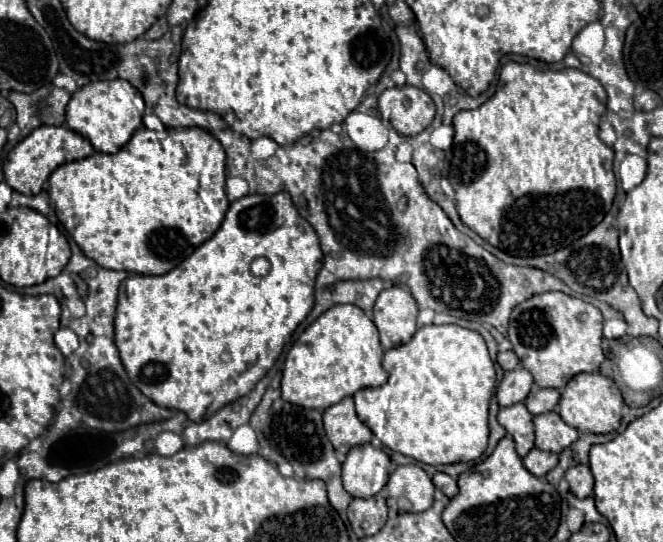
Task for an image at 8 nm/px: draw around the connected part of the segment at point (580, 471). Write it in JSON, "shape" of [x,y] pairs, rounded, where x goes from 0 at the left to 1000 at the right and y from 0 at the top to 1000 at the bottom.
{"shape":[[[870,856],[858,863],[858,871],[852,875],[852,886],[858,889],[858,900],[870,919],[885,919],[894,911],[894,875],[888,860]]]}

